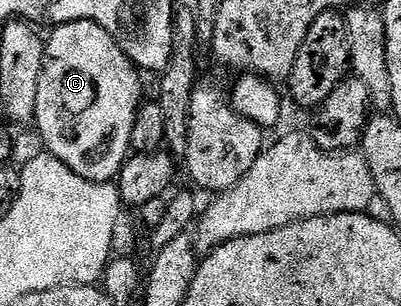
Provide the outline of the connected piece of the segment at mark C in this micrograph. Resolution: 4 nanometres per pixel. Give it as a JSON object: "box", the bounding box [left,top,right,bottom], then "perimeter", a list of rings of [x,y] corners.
{"box":[35,22,143,183],"perimeter":[[[75,22],[58,26],[47,38],[47,57],[41,77],[35,85],[35,130],[41,135],[48,153],[62,161],[83,180],[112,183],[120,175],[131,154],[131,132],[135,128],[137,109],[143,101],[141,78],[137,66],[121,50],[118,41],[96,22]]]}

